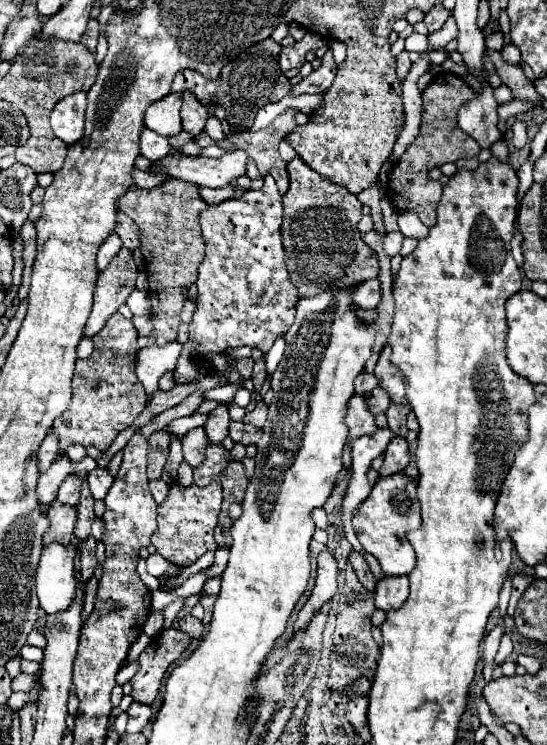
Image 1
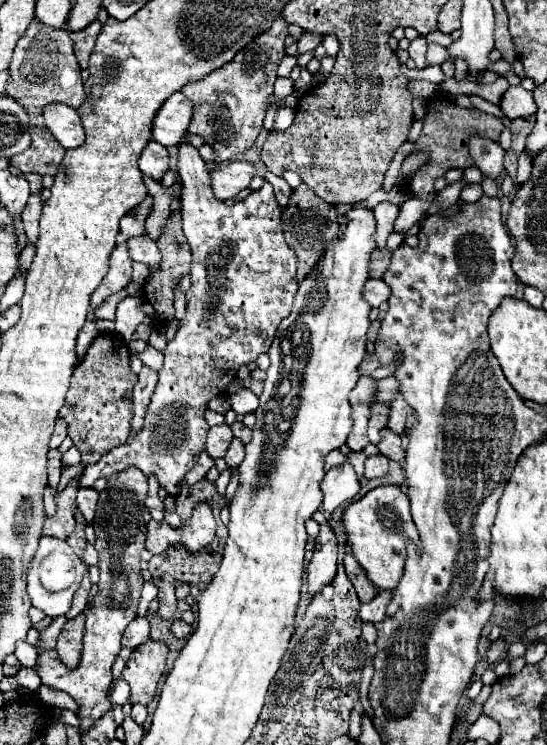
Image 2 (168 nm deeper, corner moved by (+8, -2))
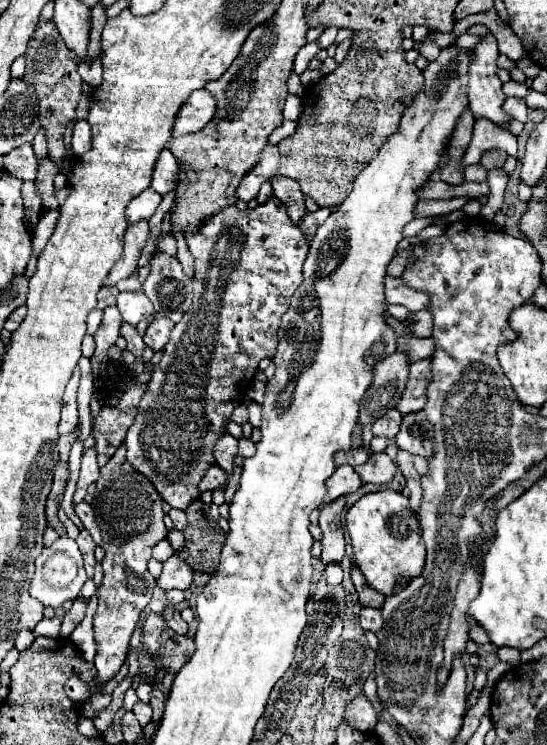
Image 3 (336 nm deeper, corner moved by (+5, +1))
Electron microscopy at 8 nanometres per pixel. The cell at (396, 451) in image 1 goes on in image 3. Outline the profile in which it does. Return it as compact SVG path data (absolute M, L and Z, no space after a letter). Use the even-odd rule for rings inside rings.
M384 452L372 454L366 464L356 466L354 470L362 478L362 482L372 482L372 484L388 484L396 474L394 462Z

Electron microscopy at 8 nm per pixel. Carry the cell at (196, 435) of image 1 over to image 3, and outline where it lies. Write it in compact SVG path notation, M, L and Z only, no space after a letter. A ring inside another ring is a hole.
M210 464L210 468L206 470L206 476L202 478L202 484L198 484L200 492L206 490L216 490L218 486L224 486L228 482L228 474L222 472L222 468L218 468L218 464Z

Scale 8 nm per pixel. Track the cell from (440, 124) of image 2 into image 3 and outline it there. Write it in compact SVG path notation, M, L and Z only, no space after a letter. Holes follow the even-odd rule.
M490 150L490 152L484 152L484 154L482 154L480 164L482 164L486 170L490 170L490 168L502 168L506 158L508 158L508 154L506 154L504 150Z

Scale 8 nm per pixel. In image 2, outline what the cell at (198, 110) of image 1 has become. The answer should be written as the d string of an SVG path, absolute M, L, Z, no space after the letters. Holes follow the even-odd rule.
M179 143L179 175L183 179L181 223L193 255L191 289L185 295L187 313L179 321L179 329L173 341L169 341L163 351L165 363L159 371L159 381L147 407L143 429L129 435L123 445L117 445L115 449L105 453L99 463L85 467L81 477L83 487L91 487L93 481L99 477L111 477L113 473L125 471L127 467L137 467L145 475L155 475L167 495L179 497L185 475L191 467L195 467L199 453L205 449L205 439L209 431L209 425L205 421L207 403L227 391L229 383L237 377L241 365L249 365L257 361L261 353L269 351L279 323L283 321L283 317L289 315L293 305L293 297L297 291L297 255L285 243L281 231L283 209L275 201L273 187L265 183L263 189L253 191L245 201L229 207L213 195L209 171L197 149L185 143Z

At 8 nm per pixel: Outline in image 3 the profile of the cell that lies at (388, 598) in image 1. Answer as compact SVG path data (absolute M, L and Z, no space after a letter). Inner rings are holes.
M362 608L360 610L360 626L364 630L378 632L382 628L382 614L378 608Z

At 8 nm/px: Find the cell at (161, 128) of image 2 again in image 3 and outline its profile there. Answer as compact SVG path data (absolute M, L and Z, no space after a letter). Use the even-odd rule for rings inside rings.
M194 90L190 94L190 100L182 104L182 110L178 110L178 116L174 118L172 138L198 132L212 120L214 112L216 112L214 96L206 90Z

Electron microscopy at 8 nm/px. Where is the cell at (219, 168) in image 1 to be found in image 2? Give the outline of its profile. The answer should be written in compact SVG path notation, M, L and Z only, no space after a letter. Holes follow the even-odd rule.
M231 161L229 165L211 171L213 193L221 201L237 197L239 191L249 187L249 183L255 175L257 175L257 169L255 169L253 163L249 163L249 161Z

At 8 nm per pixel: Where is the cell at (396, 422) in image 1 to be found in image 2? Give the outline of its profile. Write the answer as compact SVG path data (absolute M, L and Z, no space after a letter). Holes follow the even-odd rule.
M383 429L381 431L381 443L377 447L379 447L381 455L387 455L389 459L393 459L397 463L403 463L405 451L401 447L401 439L391 429Z

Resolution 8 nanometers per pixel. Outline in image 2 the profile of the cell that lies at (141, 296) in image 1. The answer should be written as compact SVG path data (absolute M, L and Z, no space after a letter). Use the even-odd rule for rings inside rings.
M125 297L115 311L115 333L129 343L139 323L151 323L155 319L153 307L141 297Z

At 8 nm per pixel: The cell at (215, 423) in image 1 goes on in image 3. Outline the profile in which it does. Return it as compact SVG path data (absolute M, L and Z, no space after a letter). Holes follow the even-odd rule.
M222 434L218 444L214 446L214 458L220 468L224 468L228 474L232 472L234 456L238 454L238 440L232 434Z

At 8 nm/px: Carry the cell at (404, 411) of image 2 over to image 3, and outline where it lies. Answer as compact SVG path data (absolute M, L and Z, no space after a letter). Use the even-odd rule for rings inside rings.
M420 410L404 416L400 432L396 436L396 444L406 452L430 458L432 438L434 438L434 426L426 420L426 414Z

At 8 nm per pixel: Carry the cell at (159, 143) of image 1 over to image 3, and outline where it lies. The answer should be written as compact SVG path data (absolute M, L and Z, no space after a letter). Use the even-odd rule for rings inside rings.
M164 148L158 156L158 164L154 166L152 188L164 196L166 192L176 188L174 180L176 180L176 160L174 160L174 154L168 152L168 148Z

